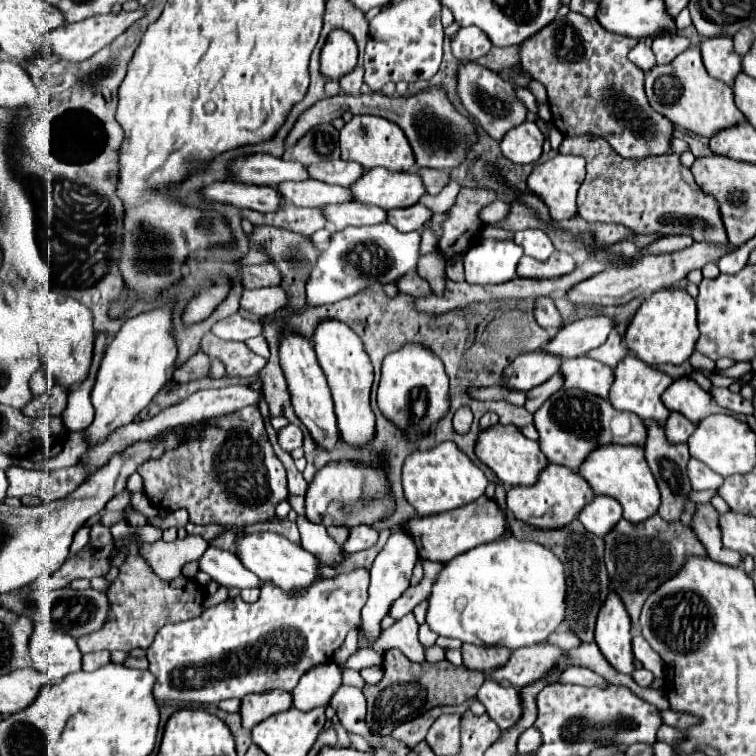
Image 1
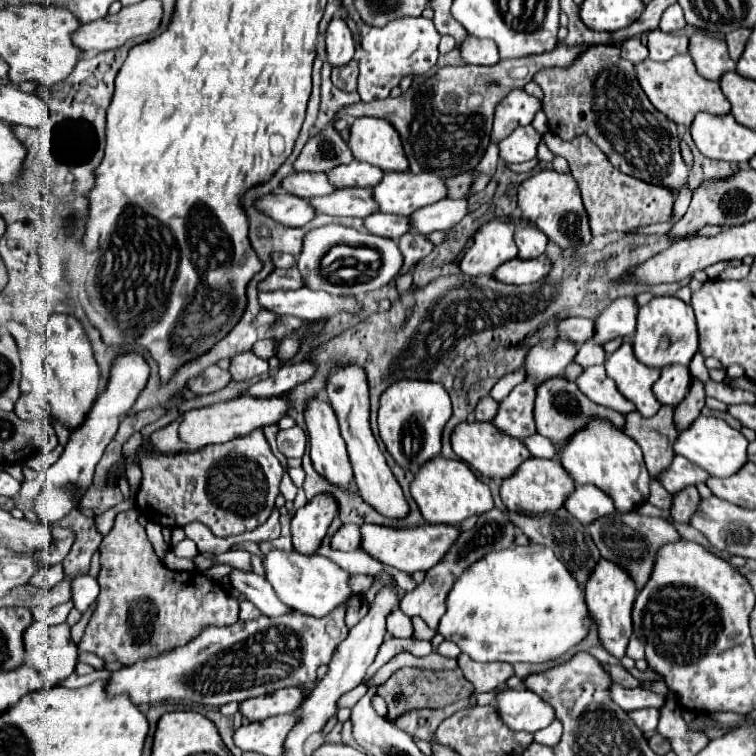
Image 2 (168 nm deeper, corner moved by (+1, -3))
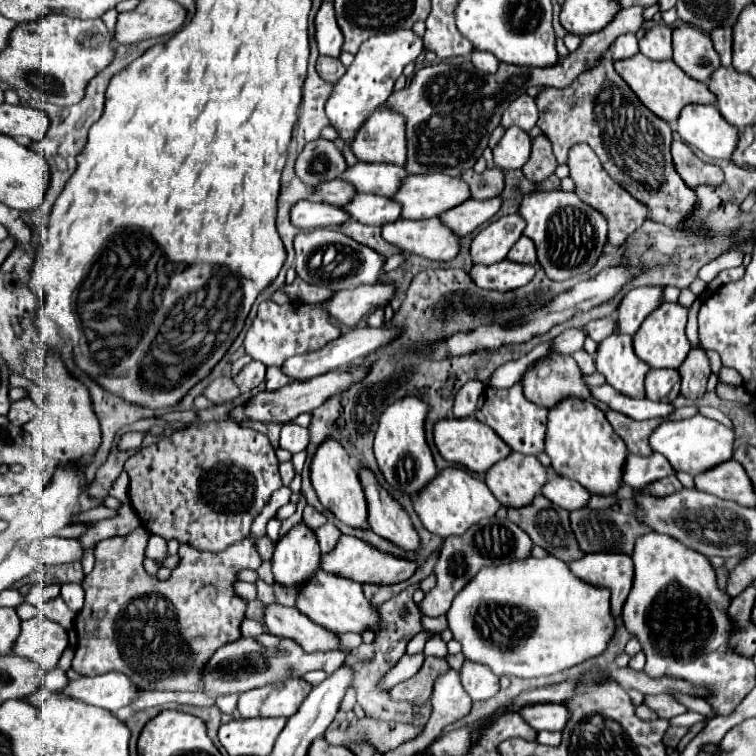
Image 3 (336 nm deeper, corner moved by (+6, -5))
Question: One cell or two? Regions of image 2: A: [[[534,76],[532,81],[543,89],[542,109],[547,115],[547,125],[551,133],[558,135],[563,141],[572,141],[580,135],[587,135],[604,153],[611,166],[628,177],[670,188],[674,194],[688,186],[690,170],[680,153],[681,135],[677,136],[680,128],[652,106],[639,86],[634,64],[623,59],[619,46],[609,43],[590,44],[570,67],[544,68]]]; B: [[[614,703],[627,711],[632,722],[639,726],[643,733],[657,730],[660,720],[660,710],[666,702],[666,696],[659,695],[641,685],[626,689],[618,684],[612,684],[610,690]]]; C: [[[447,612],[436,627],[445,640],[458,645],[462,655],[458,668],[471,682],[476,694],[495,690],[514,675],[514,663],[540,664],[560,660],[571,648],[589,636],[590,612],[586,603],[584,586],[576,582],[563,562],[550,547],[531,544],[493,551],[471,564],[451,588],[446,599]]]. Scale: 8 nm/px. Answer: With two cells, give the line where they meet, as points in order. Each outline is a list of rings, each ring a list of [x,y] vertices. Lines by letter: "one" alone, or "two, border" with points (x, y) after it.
A: one
B: two, border (659, 710), (653, 707), (644, 707), (628, 712)
C: two, border (462, 654), (466, 653), (480, 662), (504, 661), (512, 664)

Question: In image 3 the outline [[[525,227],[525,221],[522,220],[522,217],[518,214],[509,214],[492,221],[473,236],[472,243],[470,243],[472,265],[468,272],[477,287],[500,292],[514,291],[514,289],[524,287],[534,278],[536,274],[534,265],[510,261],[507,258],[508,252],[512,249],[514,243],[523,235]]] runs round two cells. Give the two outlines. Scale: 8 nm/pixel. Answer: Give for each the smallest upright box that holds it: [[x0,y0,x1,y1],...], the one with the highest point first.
[[470,214,525,266],[470,258,534,292]]

